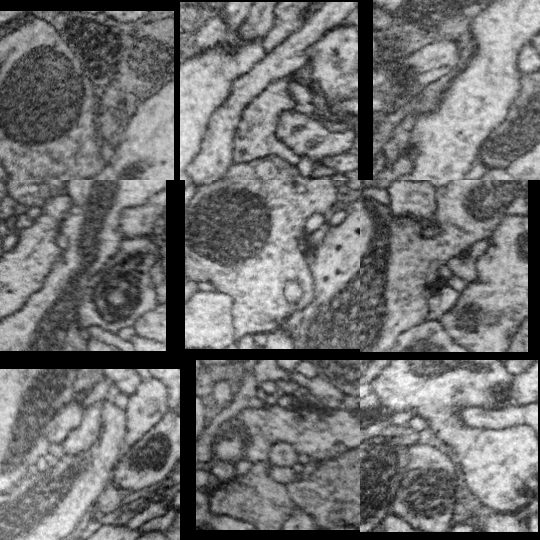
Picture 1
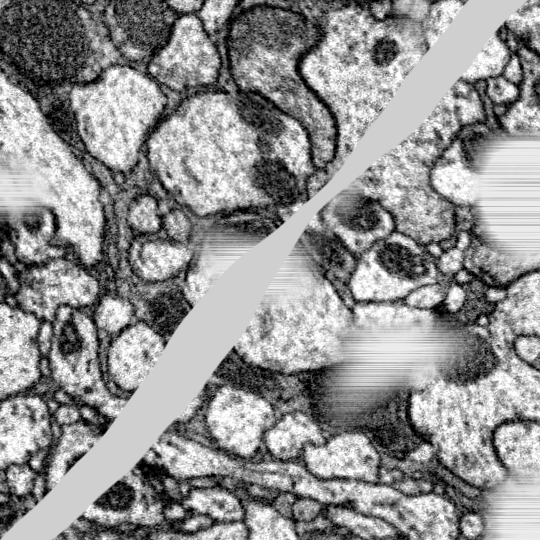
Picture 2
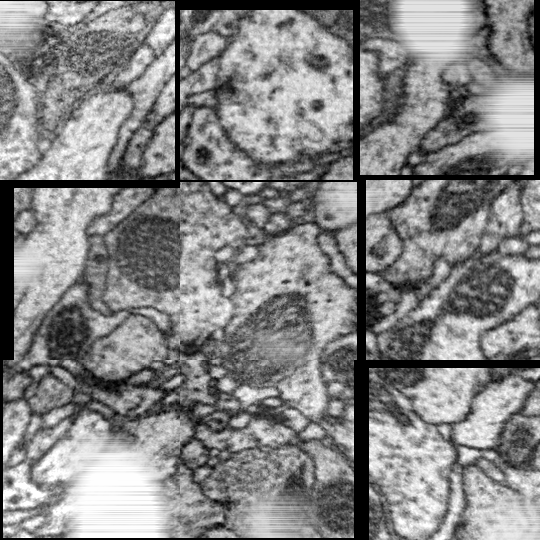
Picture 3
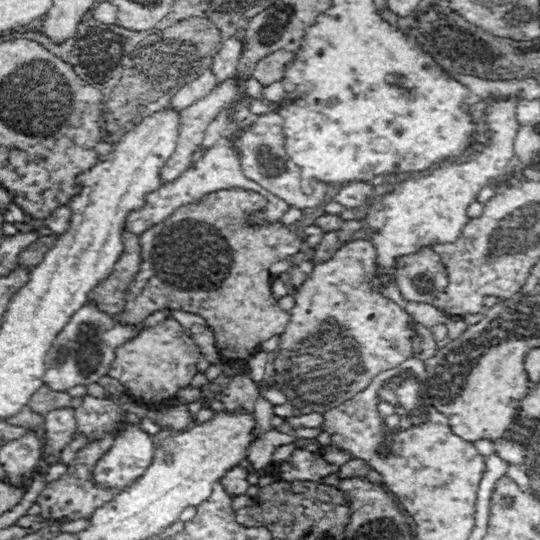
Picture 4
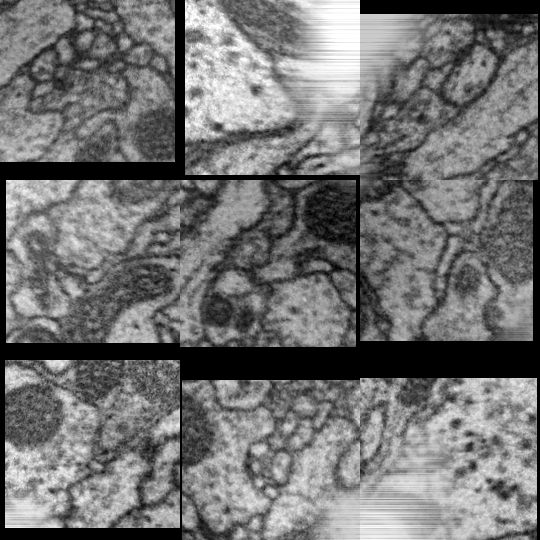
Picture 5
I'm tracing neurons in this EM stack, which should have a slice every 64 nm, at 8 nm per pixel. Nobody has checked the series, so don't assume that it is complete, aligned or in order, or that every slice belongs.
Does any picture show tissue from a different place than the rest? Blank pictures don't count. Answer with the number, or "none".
2

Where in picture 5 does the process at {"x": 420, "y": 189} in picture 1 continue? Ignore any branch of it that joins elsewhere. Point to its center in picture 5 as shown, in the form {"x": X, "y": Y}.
{"x": 33, "y": 247}

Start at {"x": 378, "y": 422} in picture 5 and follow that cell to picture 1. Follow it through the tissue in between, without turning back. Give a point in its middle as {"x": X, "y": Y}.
{"x": 237, "y": 8}

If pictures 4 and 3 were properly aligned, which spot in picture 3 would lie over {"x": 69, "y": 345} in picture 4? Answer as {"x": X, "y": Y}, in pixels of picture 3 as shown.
{"x": 46, "y": 338}

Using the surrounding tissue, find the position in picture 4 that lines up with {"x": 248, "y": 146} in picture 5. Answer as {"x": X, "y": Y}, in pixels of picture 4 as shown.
{"x": 451, "y": 176}

